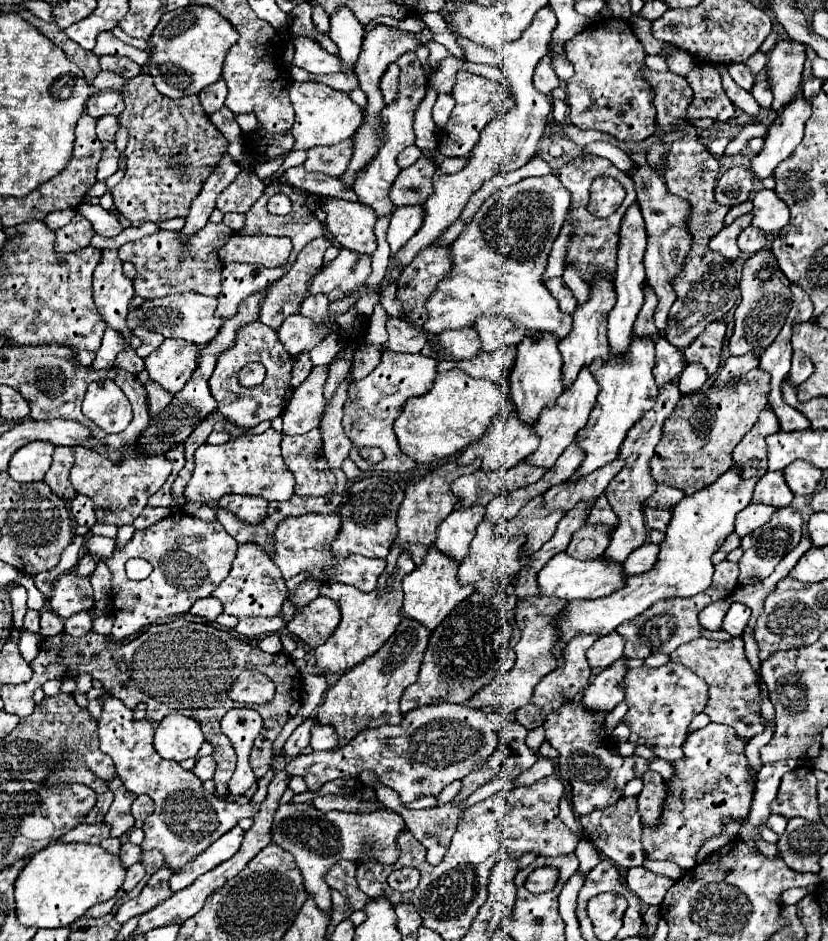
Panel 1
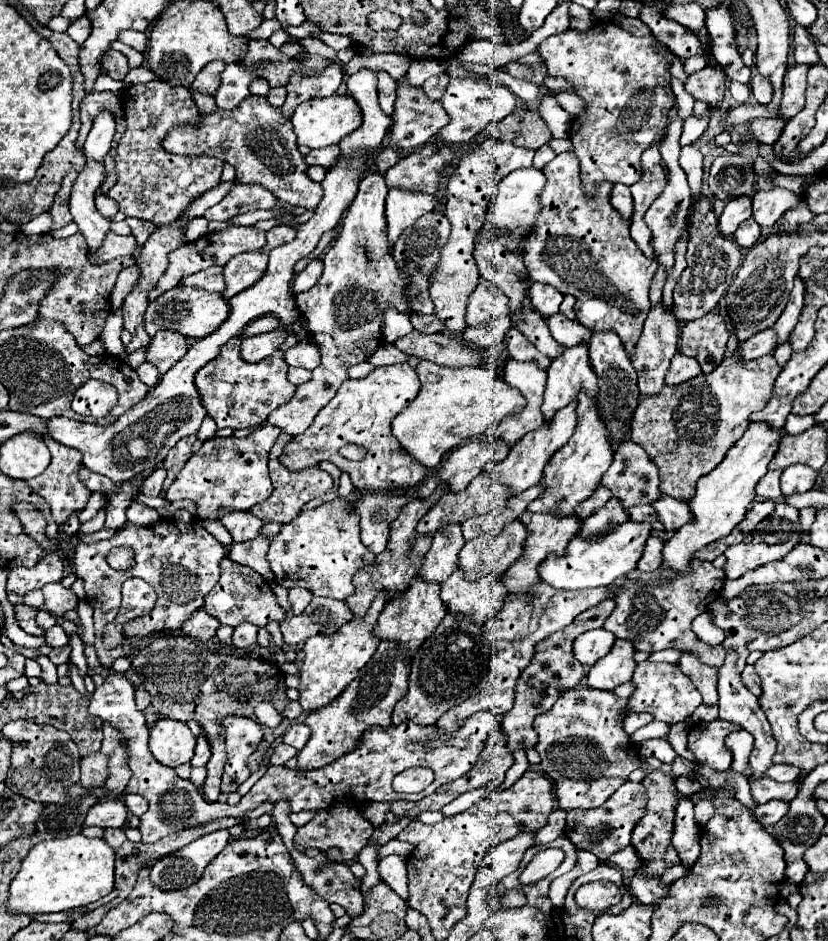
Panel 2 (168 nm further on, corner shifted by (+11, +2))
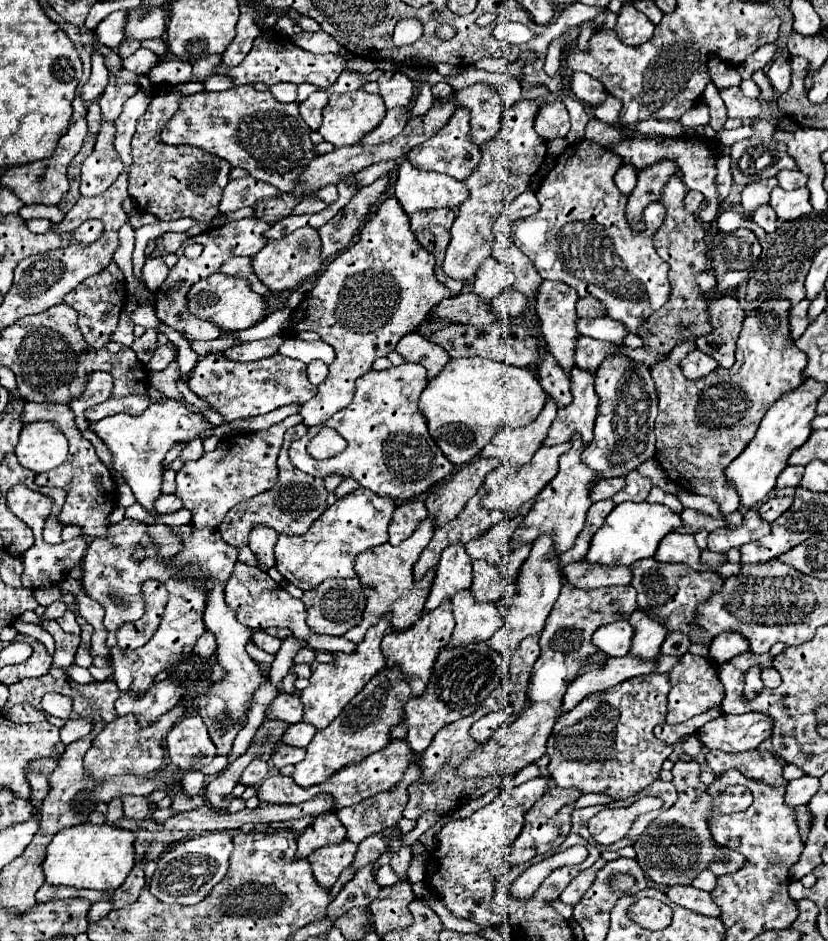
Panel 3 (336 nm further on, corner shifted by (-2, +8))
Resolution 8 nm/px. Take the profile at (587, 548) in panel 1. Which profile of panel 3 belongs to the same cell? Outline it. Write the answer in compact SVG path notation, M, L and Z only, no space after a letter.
M629 472L625 488L621 492L617 492L611 500L615 504L627 502L627 500L631 500L631 502L645 502L649 490L651 490L651 482L645 476L639 476L637 472Z

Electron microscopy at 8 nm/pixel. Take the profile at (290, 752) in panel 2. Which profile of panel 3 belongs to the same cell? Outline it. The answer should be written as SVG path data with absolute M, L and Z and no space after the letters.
M279 744L271 756L273 764L277 768L283 768L287 764L297 764L305 758L305 750L303 748L295 748L295 746L287 746L287 744Z

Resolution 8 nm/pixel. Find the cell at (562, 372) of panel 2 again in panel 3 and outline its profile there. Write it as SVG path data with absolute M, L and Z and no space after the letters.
M577 366L571 368L571 396L573 402L561 406L557 418L551 424L545 446L569 442L575 432L581 434L585 446L593 440L593 426L599 408L599 396L595 392L595 376Z

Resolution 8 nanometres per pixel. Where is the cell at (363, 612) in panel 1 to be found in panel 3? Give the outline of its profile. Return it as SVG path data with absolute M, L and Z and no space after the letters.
M391 614L381 616L381 620L371 626L365 632L363 642L357 644L357 648L351 654L345 652L333 652L333 660L319 664L311 678L309 678L309 686L301 692L301 702L303 702L303 720L313 724L315 728L325 728L331 720L335 720L335 716L339 716L339 712L345 708L345 704L357 694L361 692L361 688L387 664L387 658L381 652L381 638L383 632L391 630Z

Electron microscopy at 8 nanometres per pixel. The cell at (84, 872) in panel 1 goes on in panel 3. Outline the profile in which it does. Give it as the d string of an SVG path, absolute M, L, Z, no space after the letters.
M81 824L75 828L61 830L51 838L45 850L45 860L41 864L45 874L45 884L113 892L125 882L127 874L133 868L133 858L135 858L133 840L135 838L131 836L129 830L115 828L109 824L101 826Z

